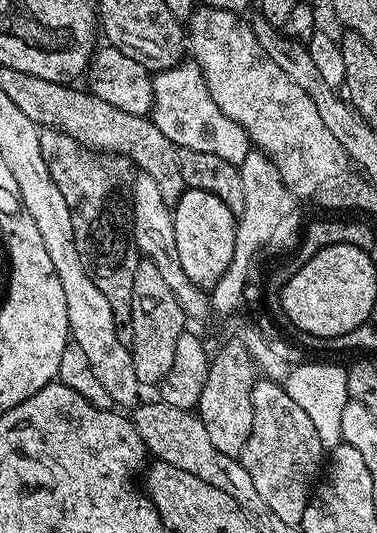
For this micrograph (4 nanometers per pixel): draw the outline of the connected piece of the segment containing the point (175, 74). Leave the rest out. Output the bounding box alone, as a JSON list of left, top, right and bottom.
[149,62,253,165]

